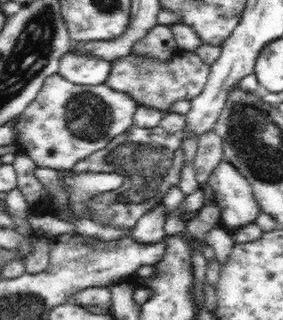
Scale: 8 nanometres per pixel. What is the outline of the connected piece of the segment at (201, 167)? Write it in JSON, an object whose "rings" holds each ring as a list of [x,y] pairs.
{"rings":[[[213,130],[198,137],[198,150],[195,156],[194,169],[198,184],[206,185],[213,169],[224,160],[222,137]]]}

